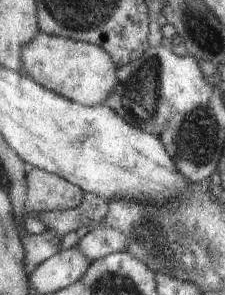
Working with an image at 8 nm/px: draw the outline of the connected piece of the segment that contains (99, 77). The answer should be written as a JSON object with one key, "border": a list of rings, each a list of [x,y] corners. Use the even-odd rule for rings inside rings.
{"border":[[[40,32],[19,50],[19,57],[22,73],[45,89],[78,104],[103,104],[116,88],[118,69],[104,49],[89,42]]]}

